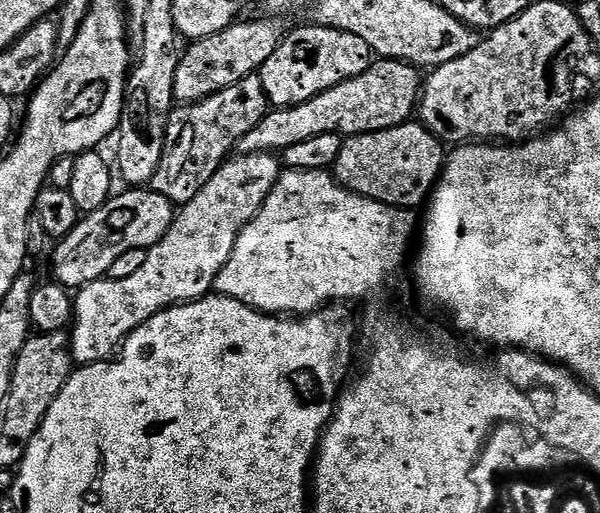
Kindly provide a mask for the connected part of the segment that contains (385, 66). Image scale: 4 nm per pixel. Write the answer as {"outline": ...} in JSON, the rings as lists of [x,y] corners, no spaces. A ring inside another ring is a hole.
{"outline":[[[379,58],[361,76],[353,76],[296,106],[272,109],[239,141],[239,154],[265,154],[282,152],[301,140],[326,134],[368,134],[385,128],[397,128],[416,113],[424,79],[418,66],[398,62],[392,58]]]}

